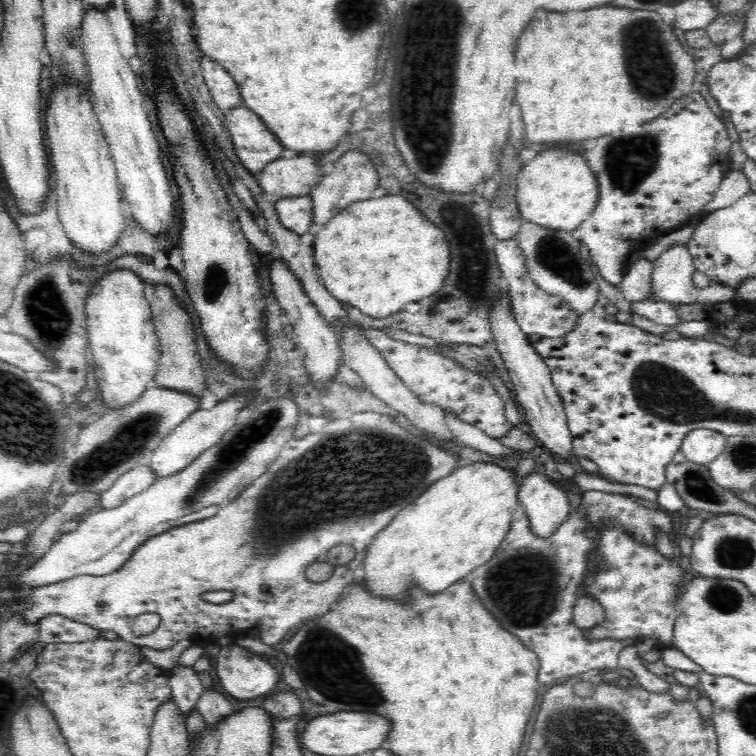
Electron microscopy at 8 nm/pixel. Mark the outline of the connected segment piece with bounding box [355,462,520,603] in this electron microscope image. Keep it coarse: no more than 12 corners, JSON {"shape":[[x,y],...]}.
{"shape":[[465,465],[366,548],[370,593],[405,603],[496,554],[516,470]]}

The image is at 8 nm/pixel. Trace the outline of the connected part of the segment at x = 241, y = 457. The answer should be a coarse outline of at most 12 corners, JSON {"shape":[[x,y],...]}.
{"shape":[[274,398],[186,468],[90,513],[7,592],[118,570],[218,514],[274,464],[300,410]]}

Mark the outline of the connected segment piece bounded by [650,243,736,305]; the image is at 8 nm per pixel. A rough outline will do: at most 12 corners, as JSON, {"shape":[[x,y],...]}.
{"shape":[[668,246],[653,262],[652,300],[734,301],[736,288],[693,283],[688,247]]}

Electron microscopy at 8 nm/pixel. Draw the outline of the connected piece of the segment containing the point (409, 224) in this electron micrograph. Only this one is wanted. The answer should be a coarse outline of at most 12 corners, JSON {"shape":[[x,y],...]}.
{"shape":[[404,196],[318,230],[324,286],[384,318],[450,272],[444,232]]}

